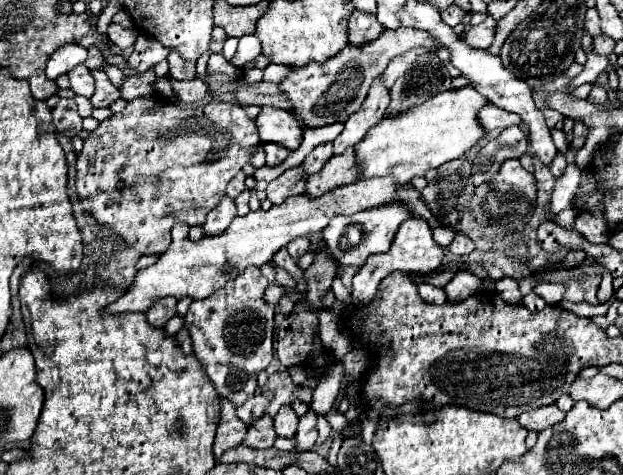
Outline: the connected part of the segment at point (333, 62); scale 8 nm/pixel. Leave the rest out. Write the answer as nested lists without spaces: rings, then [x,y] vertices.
[[[385,29],[377,39],[365,43],[365,45],[347,45],[343,47],[335,57],[323,61],[323,63],[307,63],[303,67],[289,67],[289,75],[279,83],[279,89],[283,91],[283,95],[287,97],[287,101],[293,107],[293,117],[301,127],[323,127],[323,125],[331,125],[331,123],[345,123],[349,119],[351,113],[355,113],[359,109],[359,105],[363,103],[363,99],[367,97],[369,85],[371,81],[385,71],[387,63],[405,53],[407,49],[413,47],[427,47],[427,49],[435,49],[435,45],[431,45],[431,37],[427,37],[427,33],[415,33],[413,29]]]

